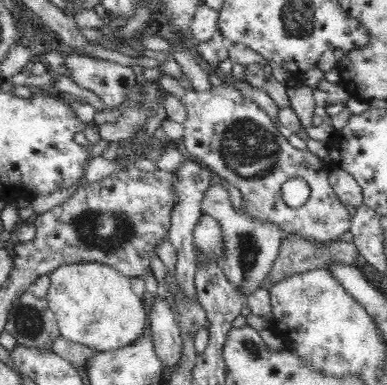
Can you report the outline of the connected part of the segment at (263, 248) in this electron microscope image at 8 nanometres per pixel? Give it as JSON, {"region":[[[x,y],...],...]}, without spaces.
{"region":[[[219,177],[211,181],[211,184],[209,191],[202,198],[200,207],[203,213],[210,214],[222,224],[224,239],[228,244],[223,274],[229,279],[229,283],[239,291],[243,302],[246,302],[247,296],[251,296],[253,291],[262,287],[262,282],[266,280],[266,276],[277,258],[283,238],[277,231],[277,227],[273,227],[271,223],[251,219],[242,208],[234,209],[229,201],[226,186]]]}

